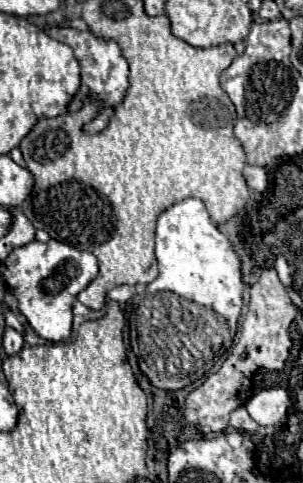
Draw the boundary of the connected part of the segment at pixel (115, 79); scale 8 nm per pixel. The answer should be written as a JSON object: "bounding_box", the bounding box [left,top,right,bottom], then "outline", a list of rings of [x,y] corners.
{"bounding_box":[45,27,129,133],"outline":[[[45,27],[45,31],[47,31],[53,39],[57,39],[57,41],[69,45],[69,47],[75,51],[75,57],[77,57],[79,63],[81,63],[81,89],[79,89],[77,97],[81,97],[81,95],[85,95],[85,93],[91,93],[91,99],[101,99],[103,105],[105,105],[103,111],[99,113],[99,117],[97,117],[93,123],[89,123],[85,129],[87,129],[89,133],[101,131],[101,129],[107,125],[107,121],[109,121],[109,115],[111,115],[113,105],[117,105],[117,103],[123,99],[125,89],[127,89],[127,85],[129,85],[129,83],[127,83],[127,73],[129,73],[127,61],[121,57],[121,51],[119,51],[117,43],[115,43],[115,41],[97,39],[91,31],[59,29],[59,27],[55,27],[55,29]]]}

